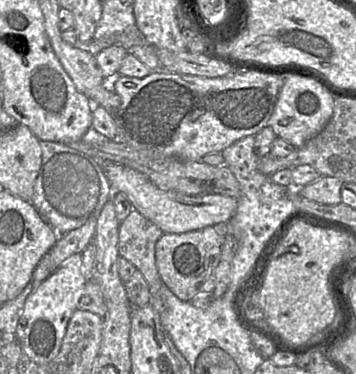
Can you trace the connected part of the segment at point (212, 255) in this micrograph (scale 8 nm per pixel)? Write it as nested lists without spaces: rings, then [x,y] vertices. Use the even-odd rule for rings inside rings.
[[[208,226],[180,234],[164,233],[156,242],[155,262],[159,276],[180,300],[190,302],[201,292],[213,292],[224,237],[213,226]]]

